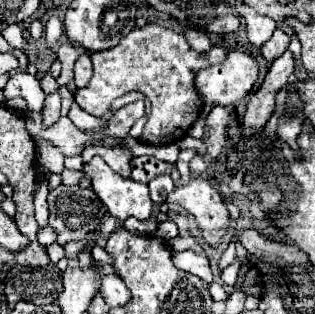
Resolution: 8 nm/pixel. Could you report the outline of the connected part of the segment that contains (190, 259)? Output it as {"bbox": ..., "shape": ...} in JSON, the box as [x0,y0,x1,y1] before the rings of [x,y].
{"bbox":[173,250,213,284],"shape":[[[185,250],[185,252],[177,252],[173,254],[173,264],[179,270],[185,270],[189,274],[199,276],[205,284],[211,284],[213,276],[211,276],[211,268],[209,268],[209,260],[201,254],[195,254],[193,250]]]}

